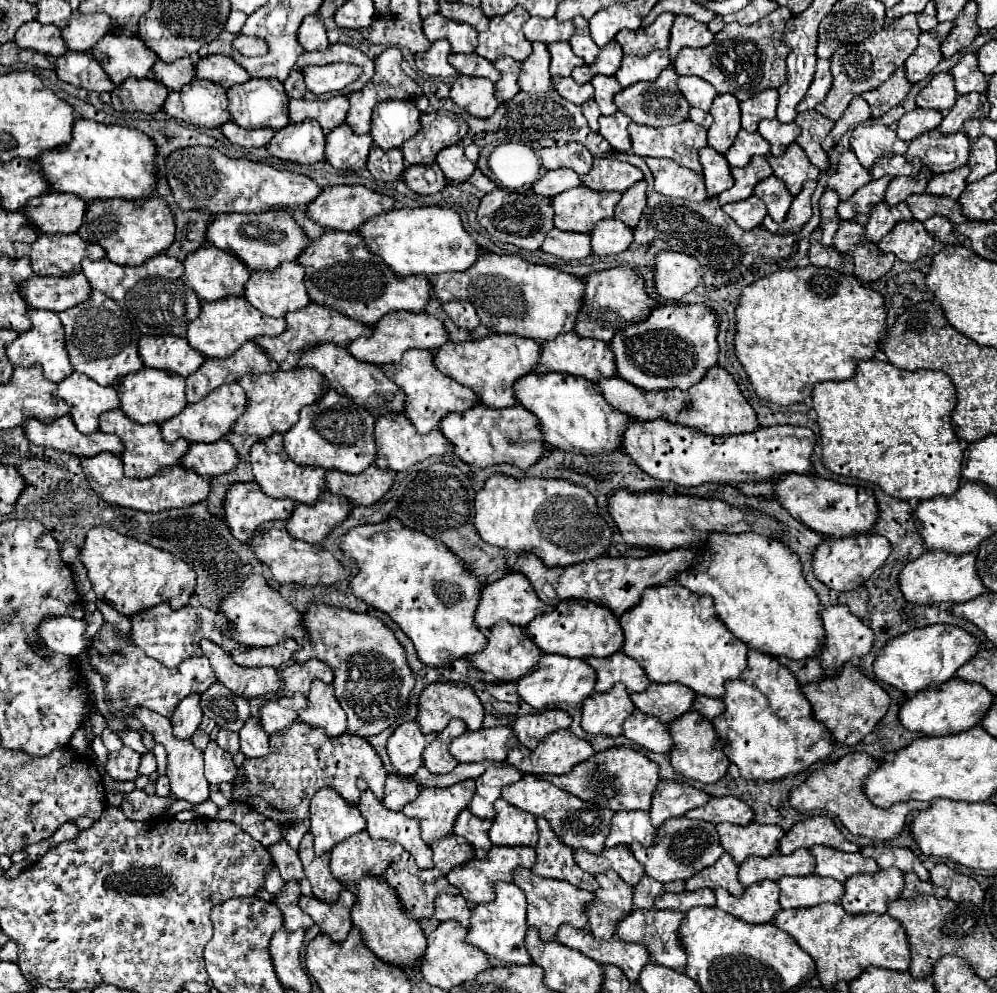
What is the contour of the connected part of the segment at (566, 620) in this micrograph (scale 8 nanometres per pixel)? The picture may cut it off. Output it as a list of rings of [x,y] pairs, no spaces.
[[[562,601],[552,613],[538,615],[526,627],[526,635],[540,647],[542,653],[556,653],[564,657],[610,657],[624,645],[624,633],[618,625],[618,617],[596,603],[590,601]]]

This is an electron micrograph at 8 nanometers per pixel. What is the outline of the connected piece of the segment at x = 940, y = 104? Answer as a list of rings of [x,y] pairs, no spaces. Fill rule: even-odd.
[[[938,73],[932,81],[918,93],[916,105],[922,109],[936,109],[948,111],[956,103],[958,93],[954,89],[954,79],[950,73]]]

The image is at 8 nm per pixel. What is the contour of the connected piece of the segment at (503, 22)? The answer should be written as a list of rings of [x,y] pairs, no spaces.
[[[516,5],[510,13],[490,19],[490,29],[478,35],[476,53],[492,63],[502,55],[524,61],[532,49],[532,43],[522,33],[522,23],[528,21],[528,17],[530,15]]]

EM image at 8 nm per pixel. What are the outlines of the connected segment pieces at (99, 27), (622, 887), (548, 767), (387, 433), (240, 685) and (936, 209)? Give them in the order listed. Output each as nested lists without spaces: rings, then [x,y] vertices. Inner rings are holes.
[[[74,13],[68,27],[62,29],[66,47],[72,51],[90,51],[110,31],[110,17],[106,13],[82,15]]]
[[[614,871],[596,875],[598,889],[594,901],[586,903],[588,929],[598,939],[612,939],[618,921],[632,911],[632,887],[626,885]]]
[[[564,729],[548,733],[546,739],[538,743],[538,747],[528,757],[524,757],[516,747],[510,749],[506,761],[510,761],[510,765],[520,769],[522,773],[562,775],[570,773],[574,765],[586,761],[592,755],[594,749],[588,741],[574,737],[568,729]]]
[[[384,415],[376,421],[376,447],[378,447],[376,465],[382,469],[392,469],[392,471],[406,471],[408,467],[424,459],[454,451],[454,445],[450,445],[450,441],[446,441],[446,437],[438,429],[428,435],[420,435],[414,429],[414,425],[410,425],[410,421],[400,415]]]
[[[200,641],[200,647],[204,655],[210,659],[210,665],[216,673],[216,679],[234,691],[236,695],[242,695],[246,699],[250,697],[264,697],[272,695],[280,687],[280,679],[276,675],[276,669],[272,667],[240,667],[232,661],[232,657],[222,651],[220,645],[212,641]]]
[[[928,193],[922,195],[910,195],[906,199],[906,205],[910,207],[916,221],[926,221],[928,217],[942,215],[948,217],[952,223],[964,223],[966,217],[962,215],[960,203],[948,197],[930,197]]]

